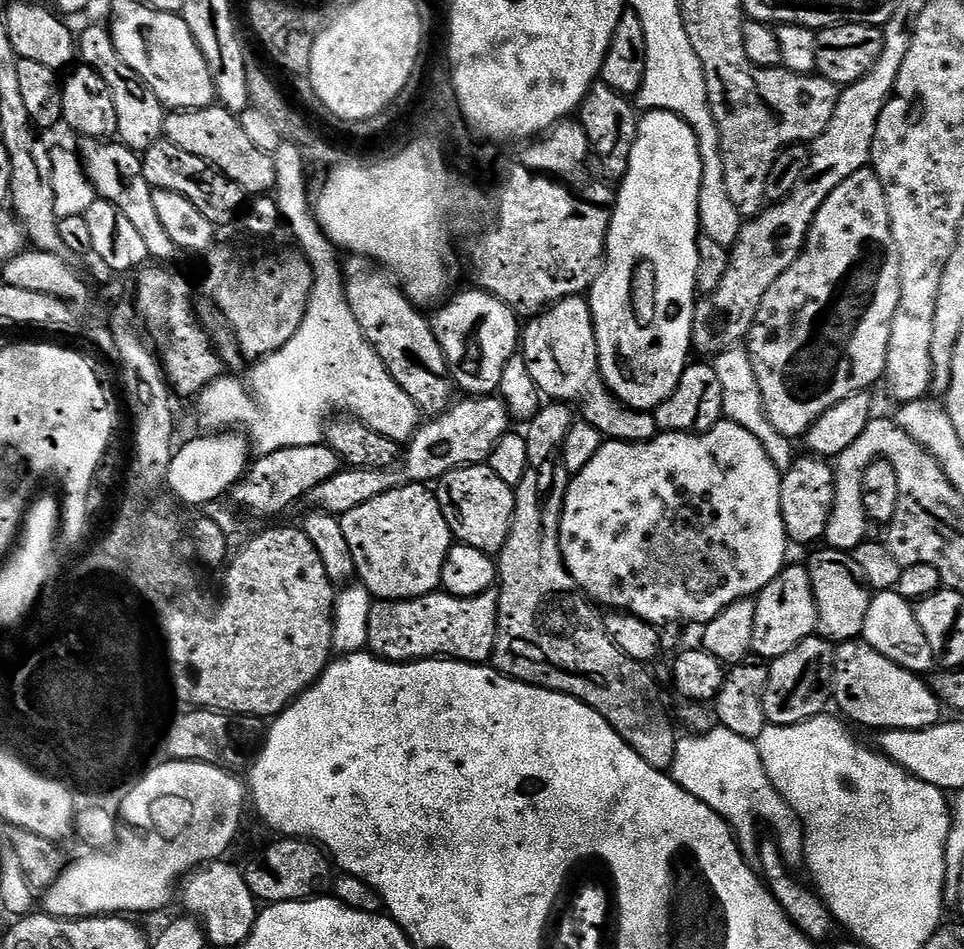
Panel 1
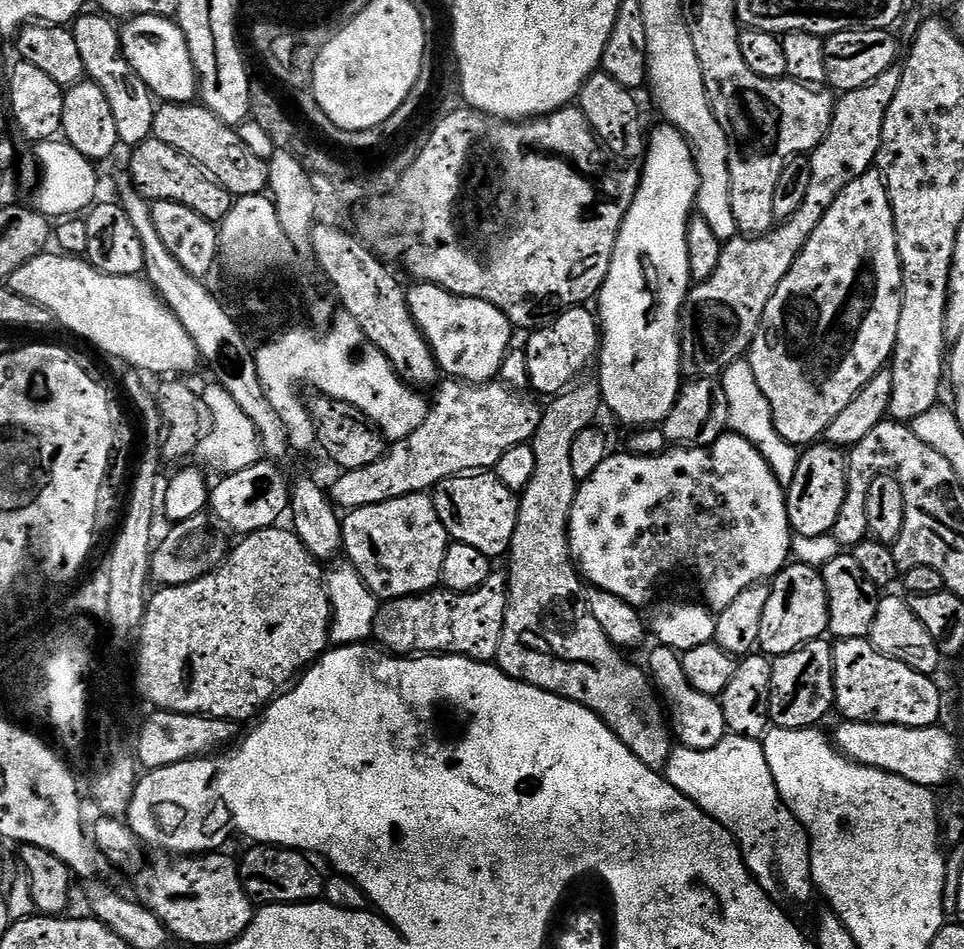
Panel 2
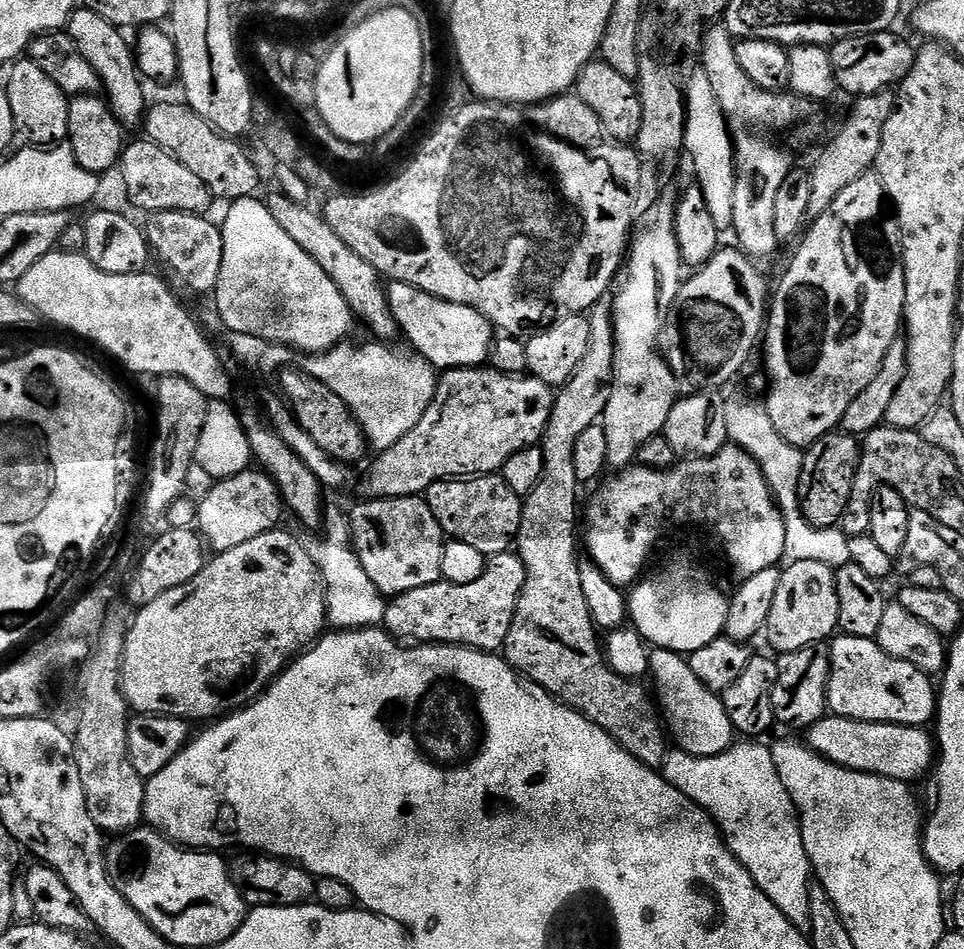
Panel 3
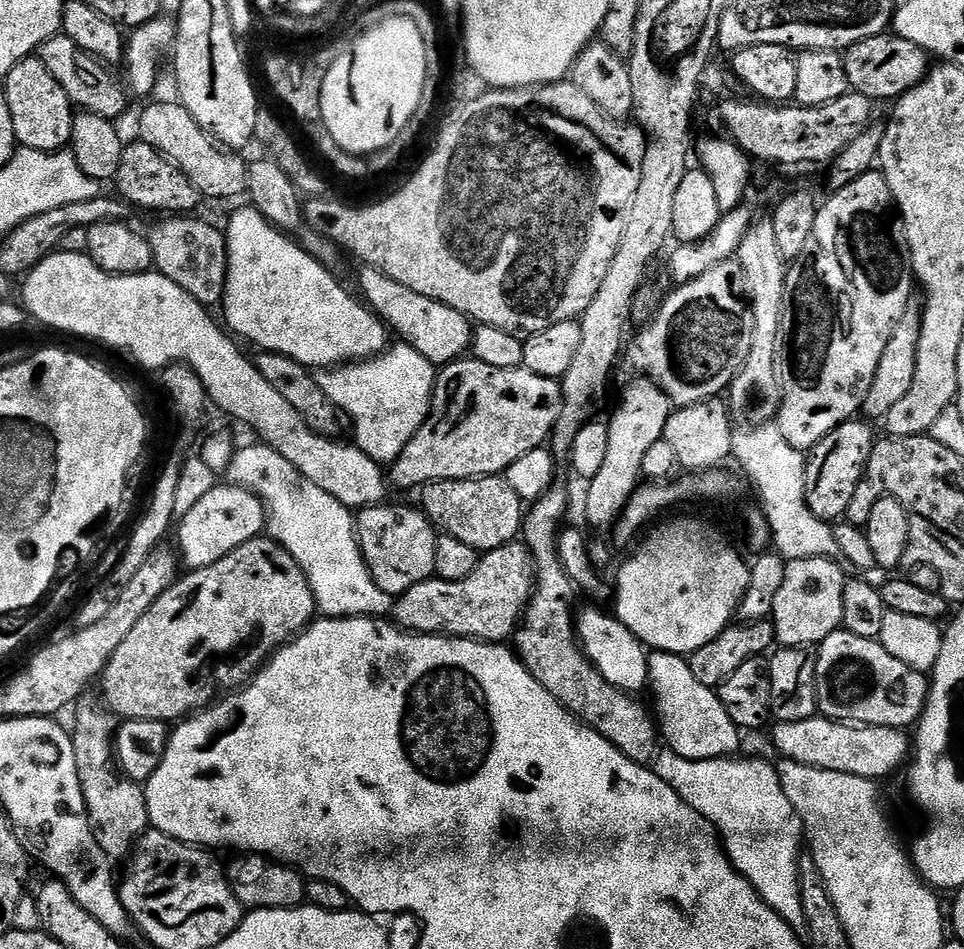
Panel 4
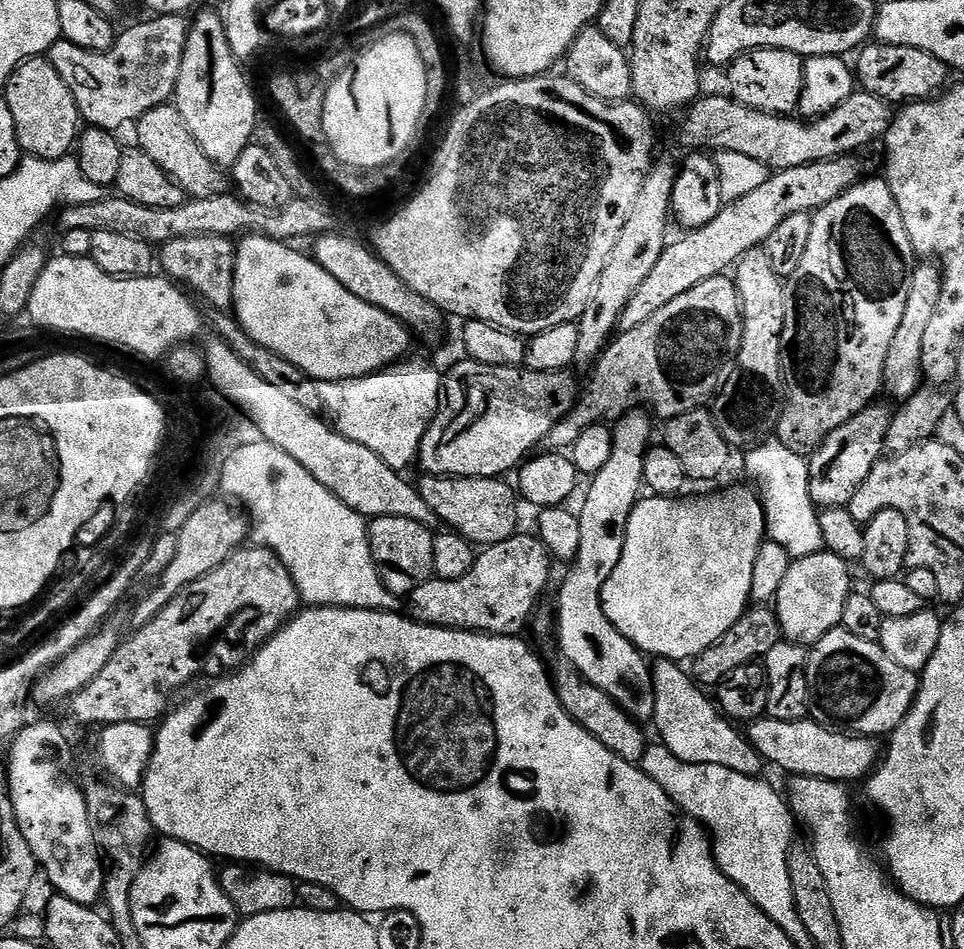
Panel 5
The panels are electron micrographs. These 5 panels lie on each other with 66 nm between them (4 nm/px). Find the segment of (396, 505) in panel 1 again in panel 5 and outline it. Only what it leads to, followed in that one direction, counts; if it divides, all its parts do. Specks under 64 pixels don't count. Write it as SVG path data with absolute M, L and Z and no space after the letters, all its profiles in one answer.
M375 517L368 524L368 545L372 557L380 567L382 582L395 596L407 597L418 584L424 584L433 579L434 573L434 542L433 529L422 526L410 518Z

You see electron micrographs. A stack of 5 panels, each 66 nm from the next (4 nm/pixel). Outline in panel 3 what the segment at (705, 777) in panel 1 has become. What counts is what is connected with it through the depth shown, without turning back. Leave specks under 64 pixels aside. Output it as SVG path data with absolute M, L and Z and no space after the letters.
M736 742L726 751L712 757L692 756L681 750L672 750L664 759L662 775L667 783L674 784L699 808L707 811L719 828L725 844L736 855L738 862L742 862L750 878L754 878L758 890L762 890L762 894L766 894L766 898L770 898L770 902L774 902L774 906L778 906L778 910L790 918L795 928L808 930L811 926L810 881L814 876L812 863L808 860L806 846L802 842L796 807L786 786L782 786L782 778L778 778L778 766L774 766L771 747L767 743L764 745L764 742Z

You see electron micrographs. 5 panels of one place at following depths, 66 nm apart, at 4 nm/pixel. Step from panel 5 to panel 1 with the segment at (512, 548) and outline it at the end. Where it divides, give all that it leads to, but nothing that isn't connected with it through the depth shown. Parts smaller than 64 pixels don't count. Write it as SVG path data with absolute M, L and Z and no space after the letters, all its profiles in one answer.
M443 590L413 600L376 600L370 610L368 648L373 656L393 662L447 658L463 660L466 664L484 664L492 660L492 651L496 648L499 601L500 597L495 591L483 592L477 596L452 596Z

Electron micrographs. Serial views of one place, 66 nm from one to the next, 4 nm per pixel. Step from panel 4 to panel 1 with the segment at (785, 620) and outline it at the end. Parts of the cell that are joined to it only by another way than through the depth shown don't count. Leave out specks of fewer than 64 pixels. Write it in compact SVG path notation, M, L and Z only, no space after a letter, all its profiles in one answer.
M789 563L755 597L756 610L754 612L754 642L753 653L765 662L771 662L794 650L798 642L802 642L807 636L816 632L816 619L818 610L810 574L803 563Z

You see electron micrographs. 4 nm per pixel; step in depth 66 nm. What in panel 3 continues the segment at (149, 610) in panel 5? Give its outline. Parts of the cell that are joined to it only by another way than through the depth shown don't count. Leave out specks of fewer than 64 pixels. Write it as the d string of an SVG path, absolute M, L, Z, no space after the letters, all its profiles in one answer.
M247 470L215 481L209 493L196 504L195 527L213 553L234 550L234 546L242 546L242 542L250 542L250 538L258 538L258 534L271 532L279 525L276 523L282 511L280 491L266 471L255 471Z

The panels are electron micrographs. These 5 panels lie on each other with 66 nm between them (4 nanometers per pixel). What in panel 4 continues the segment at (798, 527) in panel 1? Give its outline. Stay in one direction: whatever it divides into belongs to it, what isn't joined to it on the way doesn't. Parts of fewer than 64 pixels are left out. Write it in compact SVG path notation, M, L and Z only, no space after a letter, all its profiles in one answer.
M860 418L848 420L830 430L830 434L826 434L826 438L822 438L822 442L807 453L804 497L806 506L810 506L810 514L825 522L836 522L847 517L850 498L854 498L854 490L858 490L858 482L862 482L866 462L870 462L872 447L878 439L871 427L871 423Z

